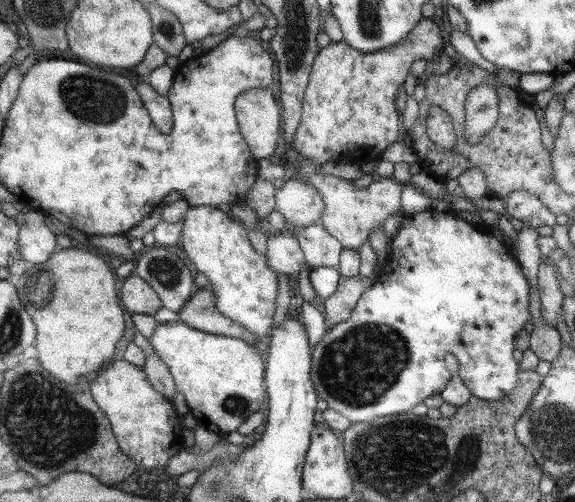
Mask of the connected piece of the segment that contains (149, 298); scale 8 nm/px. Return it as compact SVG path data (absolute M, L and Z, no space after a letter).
M132 274L121 281L120 298L128 312L154 315L162 306L159 295L148 286L144 279Z

